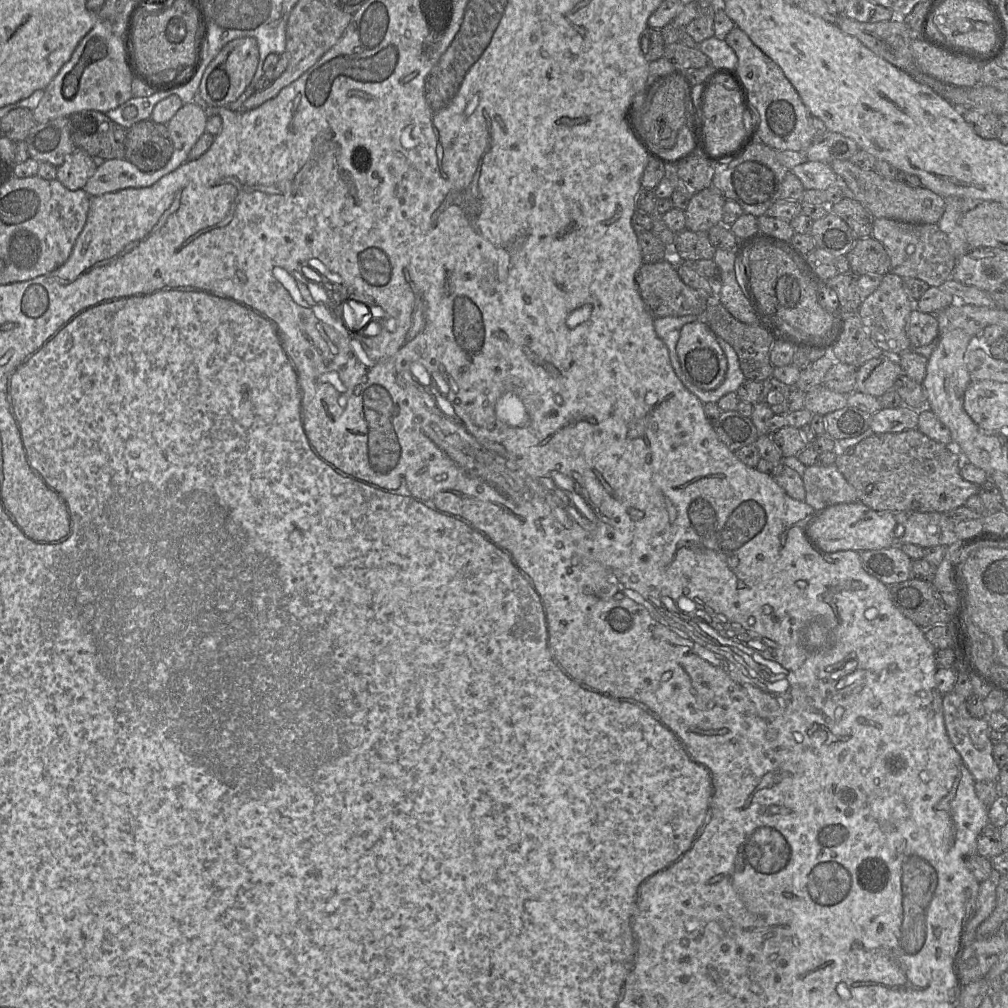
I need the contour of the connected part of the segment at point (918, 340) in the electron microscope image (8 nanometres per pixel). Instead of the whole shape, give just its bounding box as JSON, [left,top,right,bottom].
[907,309,941,348]

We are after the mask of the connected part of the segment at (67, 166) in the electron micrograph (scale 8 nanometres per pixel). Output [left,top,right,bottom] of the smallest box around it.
[57,149,97,189]

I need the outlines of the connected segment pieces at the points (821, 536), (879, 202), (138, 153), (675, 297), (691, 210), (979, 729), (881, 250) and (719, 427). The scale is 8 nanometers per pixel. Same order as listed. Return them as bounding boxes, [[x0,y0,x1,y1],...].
[[807,502,894,553],[829,160,945,224],[124,118,173,173],[635,257,709,318],[685,187,726,232],[943,691,1000,782],[846,237,891,275],[713,411,760,452]]

